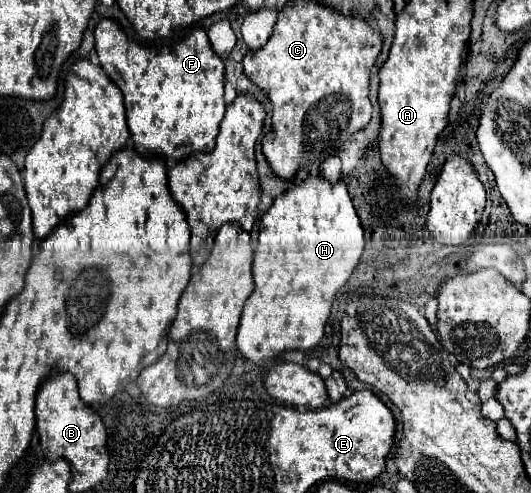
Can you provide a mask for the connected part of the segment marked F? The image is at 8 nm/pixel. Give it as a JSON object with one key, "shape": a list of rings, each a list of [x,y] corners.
{"shape":[[[103,19],[95,29],[95,51],[107,77],[121,89],[125,97],[127,125],[139,155],[179,163],[187,159],[191,153],[213,151],[219,123],[225,115],[225,103],[223,103],[225,77],[223,77],[223,61],[213,53],[207,33],[203,29],[193,29],[193,33],[187,39],[183,39],[183,43],[147,47],[129,41],[115,21]]]}

